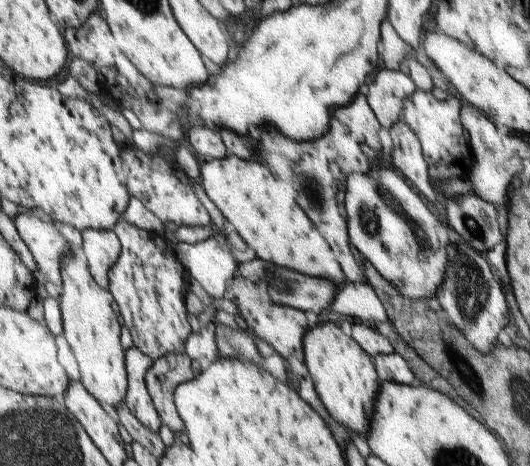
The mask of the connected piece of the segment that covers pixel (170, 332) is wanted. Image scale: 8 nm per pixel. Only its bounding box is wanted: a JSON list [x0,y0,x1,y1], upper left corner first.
[110,220,194,361]

